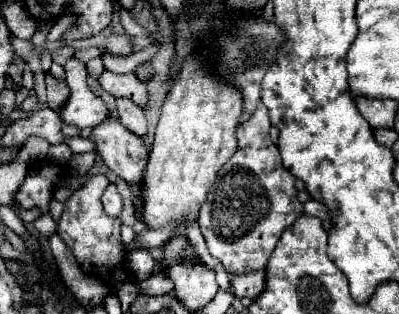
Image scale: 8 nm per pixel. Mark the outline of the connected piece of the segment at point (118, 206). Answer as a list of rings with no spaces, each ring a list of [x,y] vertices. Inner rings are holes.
[[[110,184],[102,196],[102,202],[104,202],[104,210],[108,216],[112,218],[118,218],[118,214],[122,212],[122,196],[116,188],[116,184]]]

